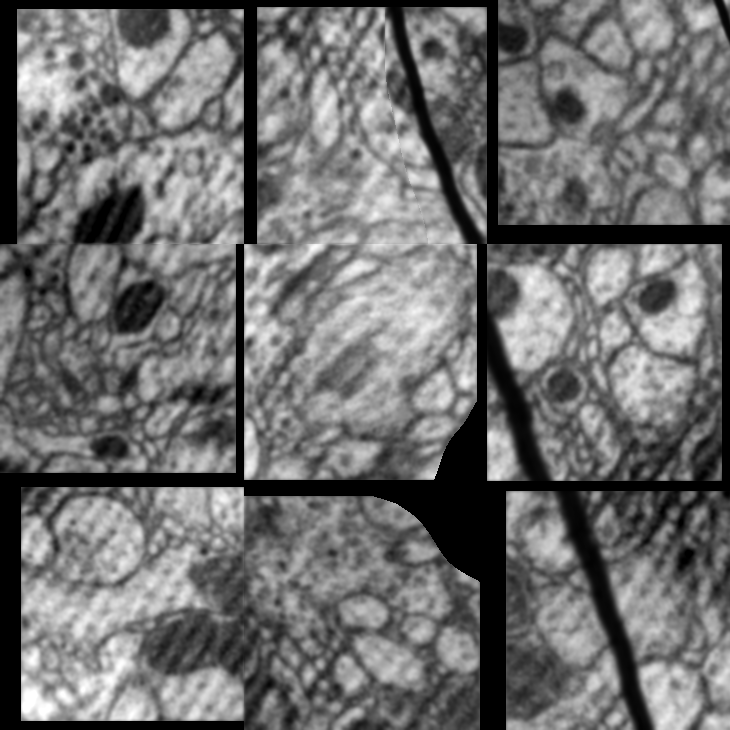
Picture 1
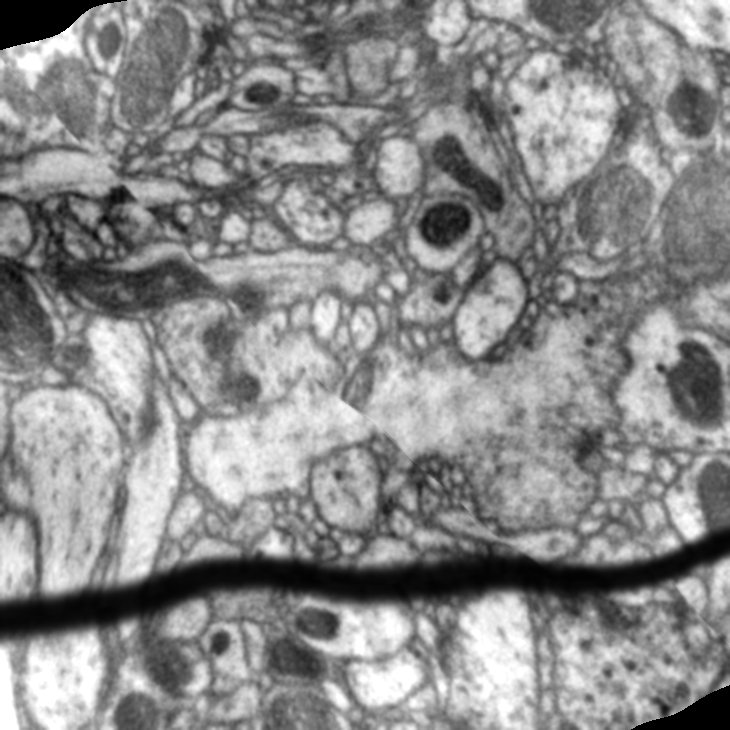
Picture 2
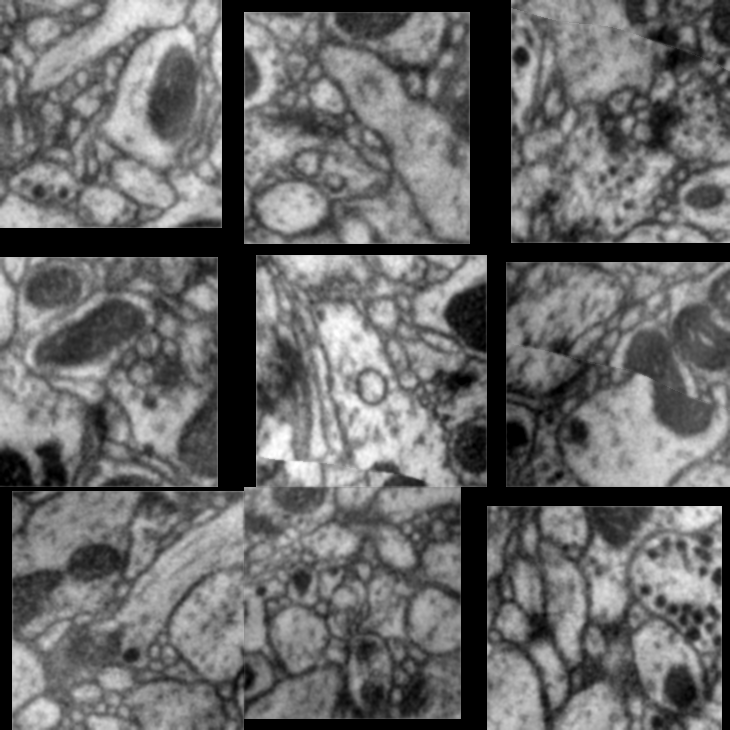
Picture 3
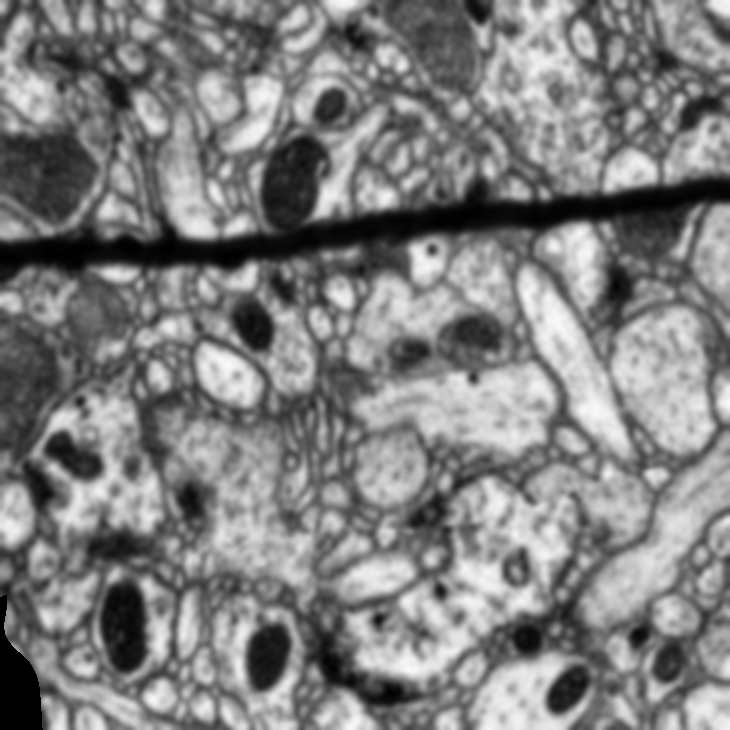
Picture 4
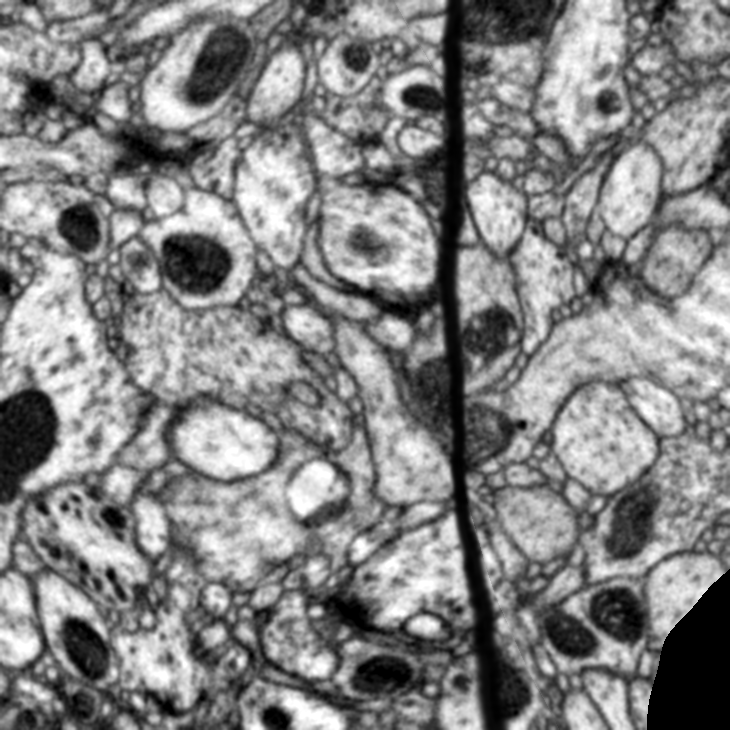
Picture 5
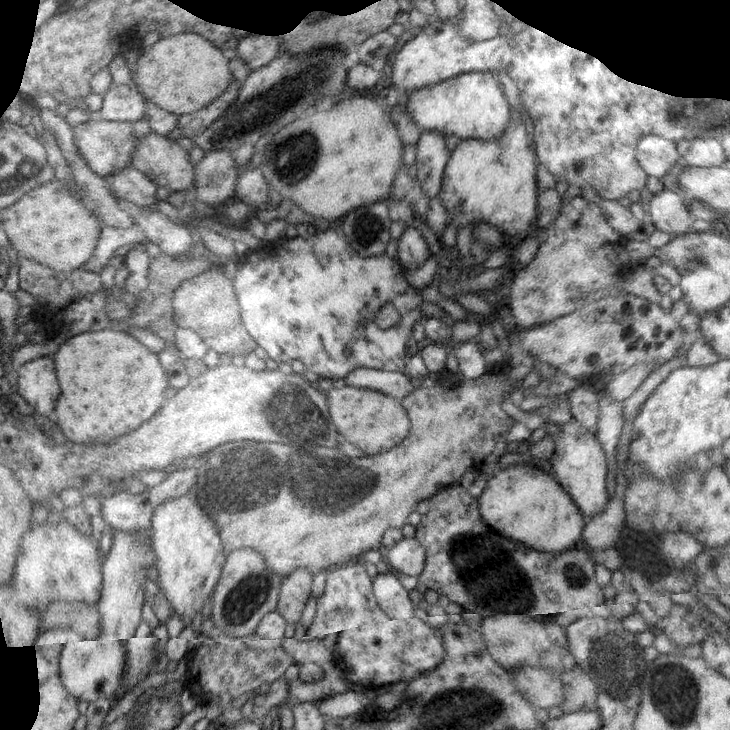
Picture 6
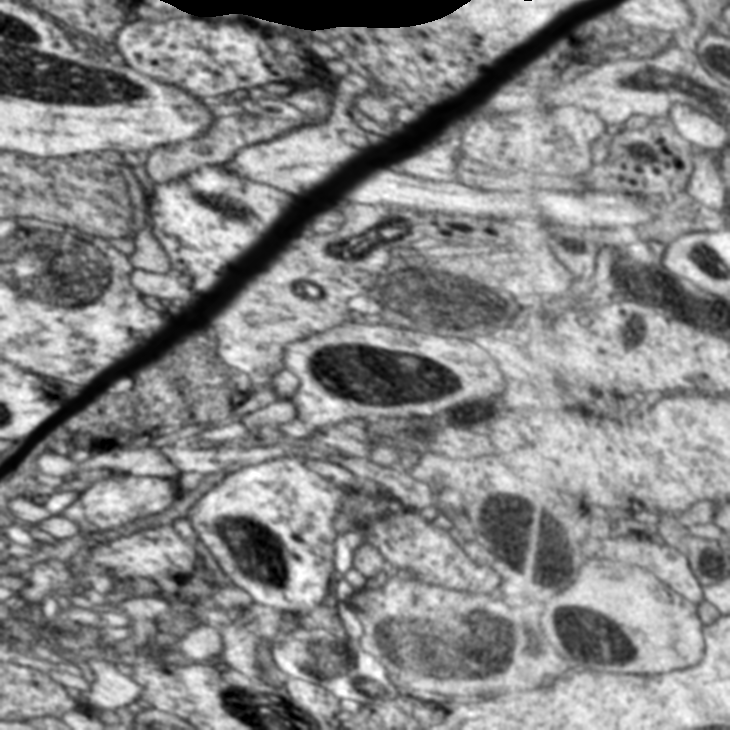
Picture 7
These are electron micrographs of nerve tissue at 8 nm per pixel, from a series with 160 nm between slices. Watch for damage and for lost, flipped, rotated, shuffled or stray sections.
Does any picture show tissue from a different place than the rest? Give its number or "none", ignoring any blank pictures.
7

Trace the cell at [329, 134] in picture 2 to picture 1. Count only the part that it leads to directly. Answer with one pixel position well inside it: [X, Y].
[359, 185]

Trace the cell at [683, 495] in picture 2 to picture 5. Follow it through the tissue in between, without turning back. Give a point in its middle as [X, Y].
[15, 635]

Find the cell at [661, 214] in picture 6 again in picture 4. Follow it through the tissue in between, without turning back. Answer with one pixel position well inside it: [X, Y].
[203, 709]

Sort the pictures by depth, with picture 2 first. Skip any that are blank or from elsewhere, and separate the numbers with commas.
2, 4, 6, 1, 5, 3

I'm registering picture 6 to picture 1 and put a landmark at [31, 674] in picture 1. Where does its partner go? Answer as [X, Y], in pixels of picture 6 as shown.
[72, 571]

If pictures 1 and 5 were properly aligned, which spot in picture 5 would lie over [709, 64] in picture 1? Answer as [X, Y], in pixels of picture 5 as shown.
[514, 703]

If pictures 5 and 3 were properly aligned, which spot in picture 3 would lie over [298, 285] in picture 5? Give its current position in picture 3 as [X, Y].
[327, 67]

